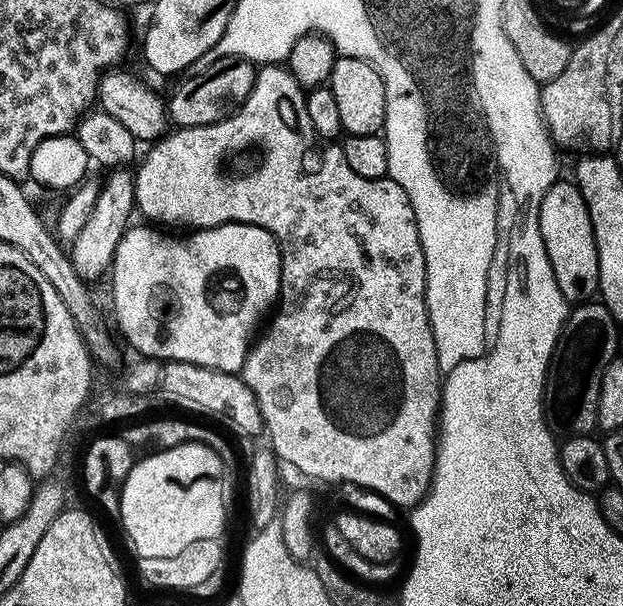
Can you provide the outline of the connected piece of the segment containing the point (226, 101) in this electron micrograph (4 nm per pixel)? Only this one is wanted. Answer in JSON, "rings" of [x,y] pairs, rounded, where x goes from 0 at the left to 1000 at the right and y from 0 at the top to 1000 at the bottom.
{"rings":[[[368,92],[340,99],[331,107],[335,109],[326,117],[291,135],[270,162],[268,190],[284,203],[286,211],[324,210],[366,196],[401,157],[413,119],[408,106],[380,92]]]}

